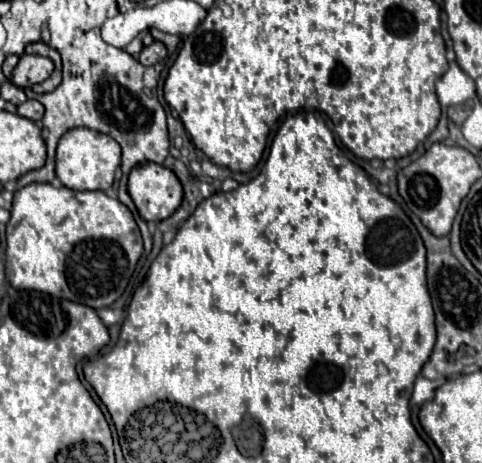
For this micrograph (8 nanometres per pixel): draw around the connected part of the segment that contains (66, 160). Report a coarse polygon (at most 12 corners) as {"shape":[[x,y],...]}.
{"shape":[[72,128],[56,148],[56,176],[70,190],[108,190],[118,142]]}

